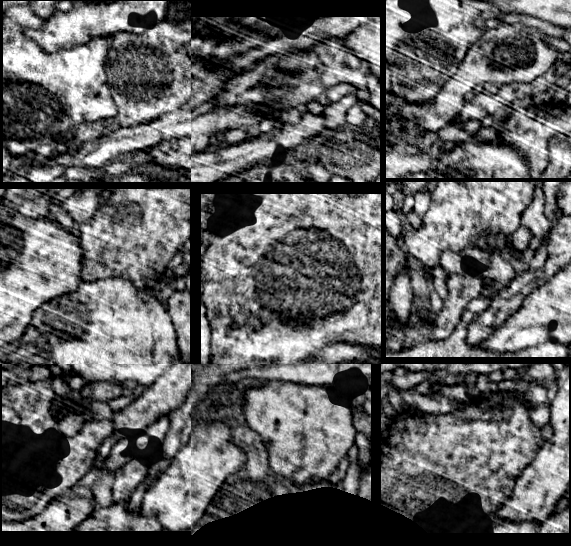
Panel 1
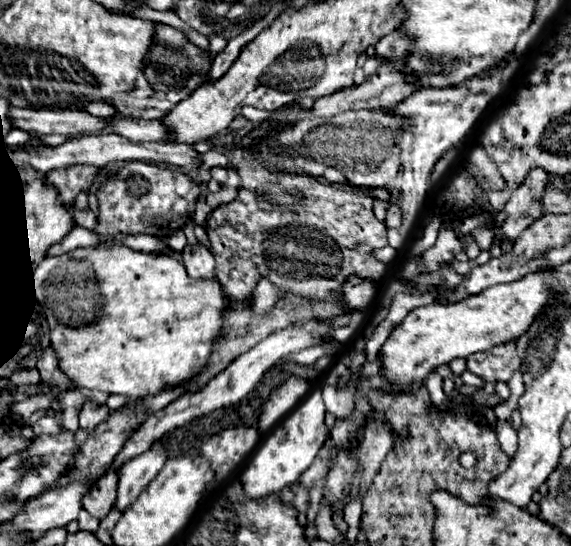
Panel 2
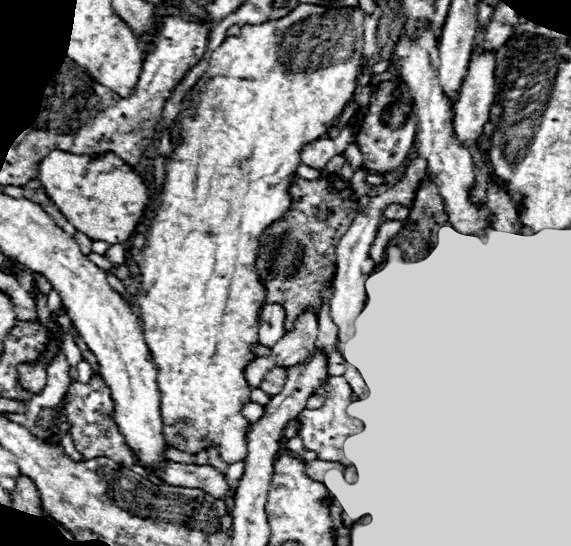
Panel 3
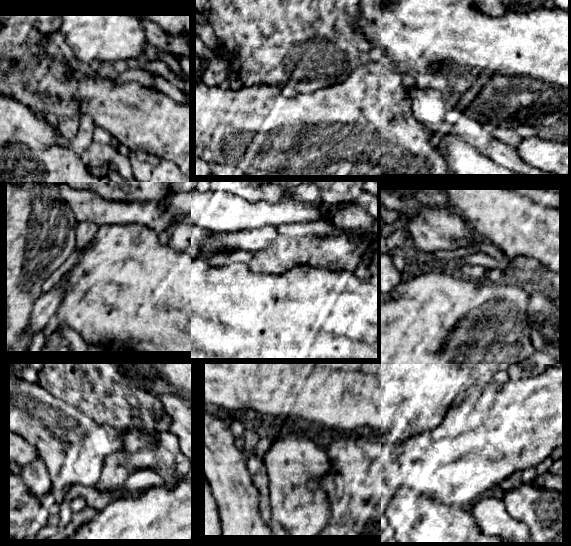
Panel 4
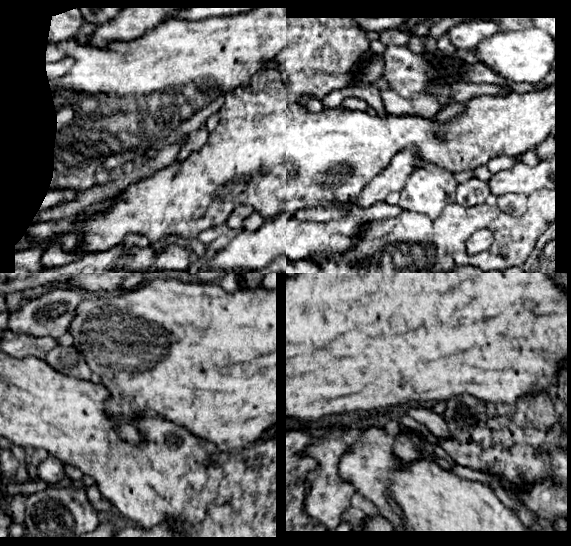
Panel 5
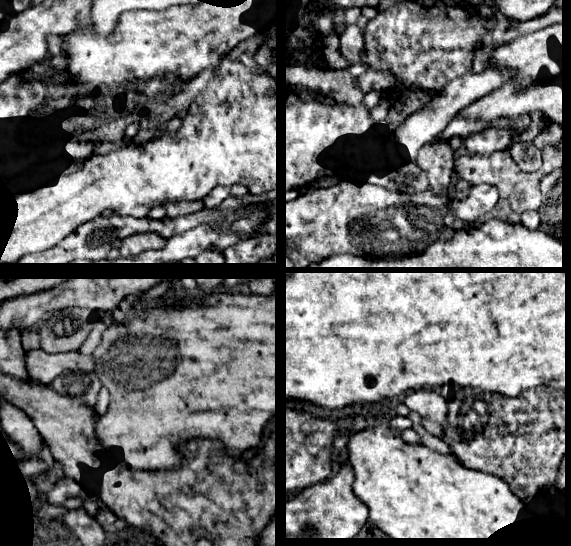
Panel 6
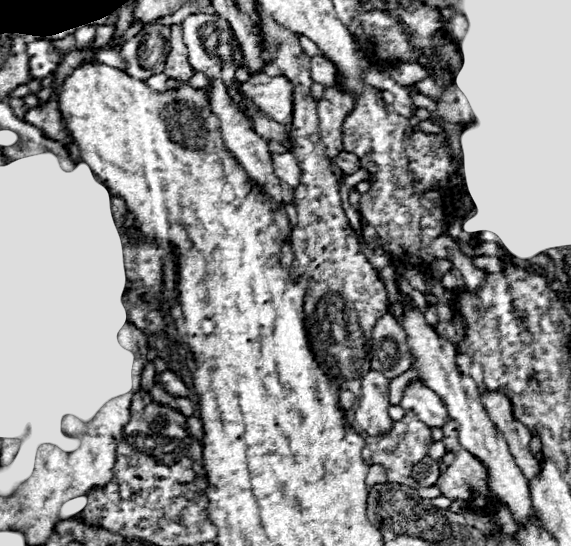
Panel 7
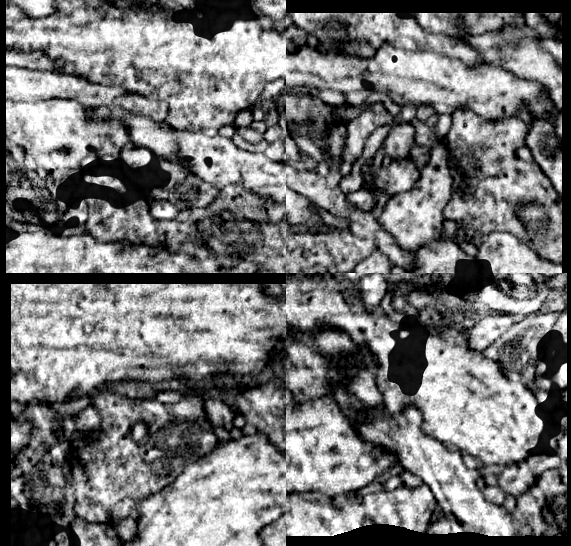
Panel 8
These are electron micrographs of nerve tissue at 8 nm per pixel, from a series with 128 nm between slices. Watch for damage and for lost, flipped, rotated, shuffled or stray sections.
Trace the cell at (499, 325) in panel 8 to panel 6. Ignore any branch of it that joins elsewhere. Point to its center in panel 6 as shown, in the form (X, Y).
(45, 368)

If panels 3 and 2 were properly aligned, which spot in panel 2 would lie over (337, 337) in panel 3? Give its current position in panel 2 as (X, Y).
(361, 193)

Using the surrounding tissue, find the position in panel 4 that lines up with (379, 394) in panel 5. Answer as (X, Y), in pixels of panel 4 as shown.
(239, 394)

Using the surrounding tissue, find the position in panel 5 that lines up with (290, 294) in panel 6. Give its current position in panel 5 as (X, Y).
(291, 294)

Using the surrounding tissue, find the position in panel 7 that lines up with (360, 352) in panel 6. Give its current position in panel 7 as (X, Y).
(210, 324)

